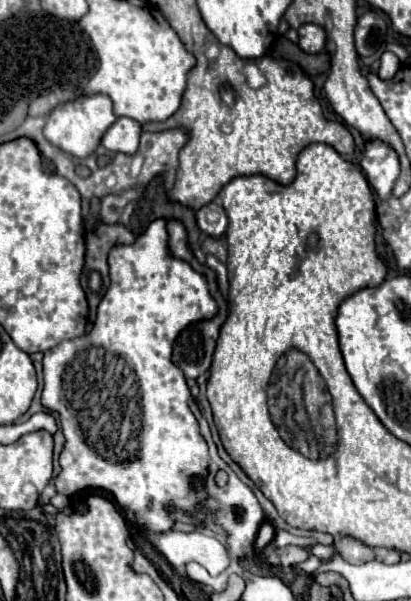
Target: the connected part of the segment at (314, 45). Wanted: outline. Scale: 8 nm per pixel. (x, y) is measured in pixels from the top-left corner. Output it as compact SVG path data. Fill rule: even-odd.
M308 23L308 25L302 25L298 29L298 35L300 35L302 51L306 51L306 53L320 53L324 49L326 33L324 33L322 27Z

